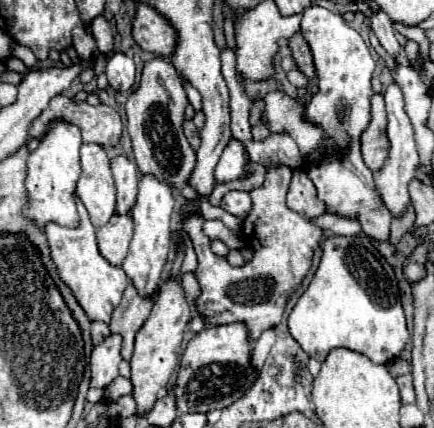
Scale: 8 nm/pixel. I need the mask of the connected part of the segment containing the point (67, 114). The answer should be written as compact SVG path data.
M57 94L55 98L51 98L51 102L47 104L47 108L41 112L41 116L37 116L31 126L29 126L29 138L45 138L47 134L47 126L51 122L69 122L73 126L77 126L83 134L83 142L85 144L99 144L103 148L109 148L109 146L117 146L119 144L119 138L121 138L121 116L117 114L115 108L107 106L107 104L97 104L97 106L91 106L87 102L77 102L65 94Z

